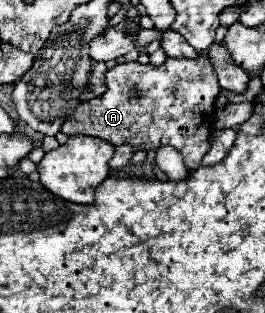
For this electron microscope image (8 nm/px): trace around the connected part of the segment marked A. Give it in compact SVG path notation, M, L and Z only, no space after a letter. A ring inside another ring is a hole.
M199 55L197 59L171 59L159 67L155 65L141 65L139 61L121 63L107 71L105 75L107 91L91 101L83 101L75 113L61 125L61 131L65 135L93 135L109 141L111 145L129 143L133 149L157 149L161 145L173 145L185 161L187 169L201 167L201 161L205 153L209 151L209 133L213 127L213 109L215 99L221 91L219 81L211 69L211 63L205 55Z

